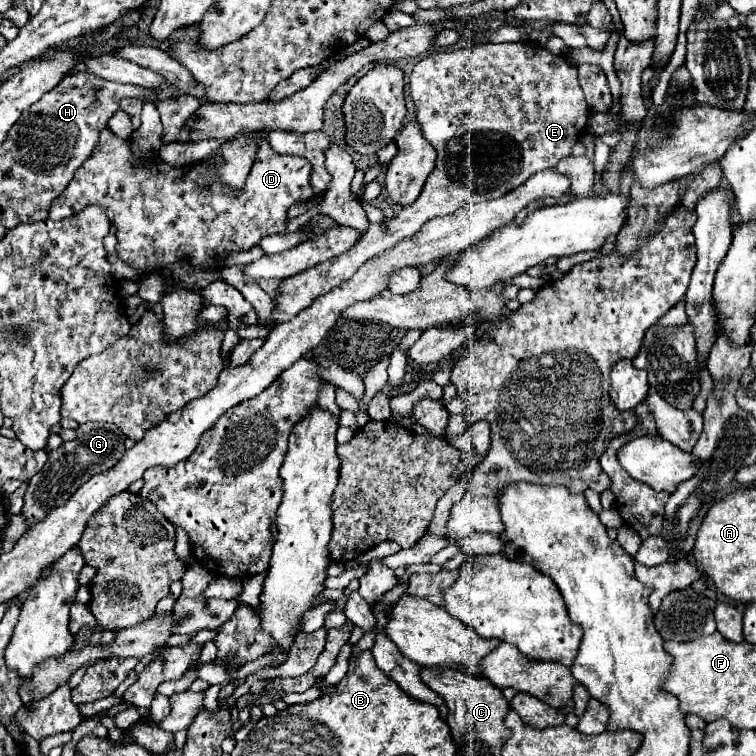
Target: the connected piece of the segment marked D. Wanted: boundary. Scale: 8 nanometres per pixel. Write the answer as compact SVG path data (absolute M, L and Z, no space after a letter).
M108 126L100 132L100 142L94 148L92 156L76 170L64 192L52 202L48 218L50 220L64 220L78 214L85 206L96 204L102 206L116 228L116 252L118 256L144 274L160 271L164 274L168 288L188 288L200 290L214 280L220 280L220 274L214 266L214 256L218 252L240 252L256 246L262 236L266 234L284 234L286 232L286 210L294 202L304 202L314 198L312 186L308 184L310 164L304 158L294 156L274 156L270 144L262 140L256 144L254 164L246 178L242 190L228 188L218 180L210 182L210 172L206 170L204 162L194 162L188 166L170 166L160 154L134 154L130 140L116 136Z

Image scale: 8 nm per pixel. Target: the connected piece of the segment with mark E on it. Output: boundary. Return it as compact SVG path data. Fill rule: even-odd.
M528 42L476 44L462 50L434 50L414 66L410 74L410 94L416 104L416 118L422 126L422 136L438 152L436 170L428 176L418 200L404 206L396 218L370 224L360 240L348 252L336 256L336 260L328 260L316 268L300 272L300 276L284 280L280 286L280 300L276 300L276 322L290 320L296 316L296 312L308 308L312 300L350 280L366 260L416 234L424 222L436 216L452 214L464 204L500 198L524 184L536 172L554 166L560 158L570 154L576 138L586 130L590 116L584 92L578 84L576 64L572 64L566 56L556 56L550 50Z

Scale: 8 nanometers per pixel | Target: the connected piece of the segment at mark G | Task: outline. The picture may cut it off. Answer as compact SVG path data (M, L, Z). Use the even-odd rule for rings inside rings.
M86 422L76 430L76 440L64 442L58 450L50 450L48 462L44 468L32 476L28 482L28 490L24 494L24 508L22 516L26 518L26 530L30 530L34 524L42 522L46 514L62 504L94 474L100 474L104 470L110 470L116 466L124 456L124 432L114 424L104 422Z

